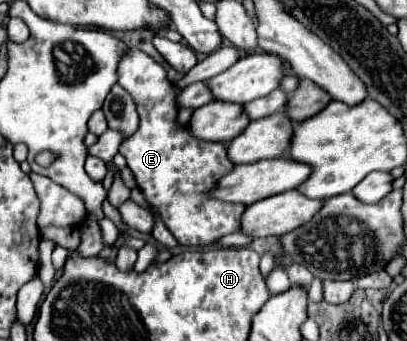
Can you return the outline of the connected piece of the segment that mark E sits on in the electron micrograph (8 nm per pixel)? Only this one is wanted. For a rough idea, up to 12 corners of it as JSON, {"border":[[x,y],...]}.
{"border":[[126,48],[118,84],[140,126],[120,146],[148,206],[182,246],[240,230],[208,200],[234,166],[176,126],[176,88]]}

